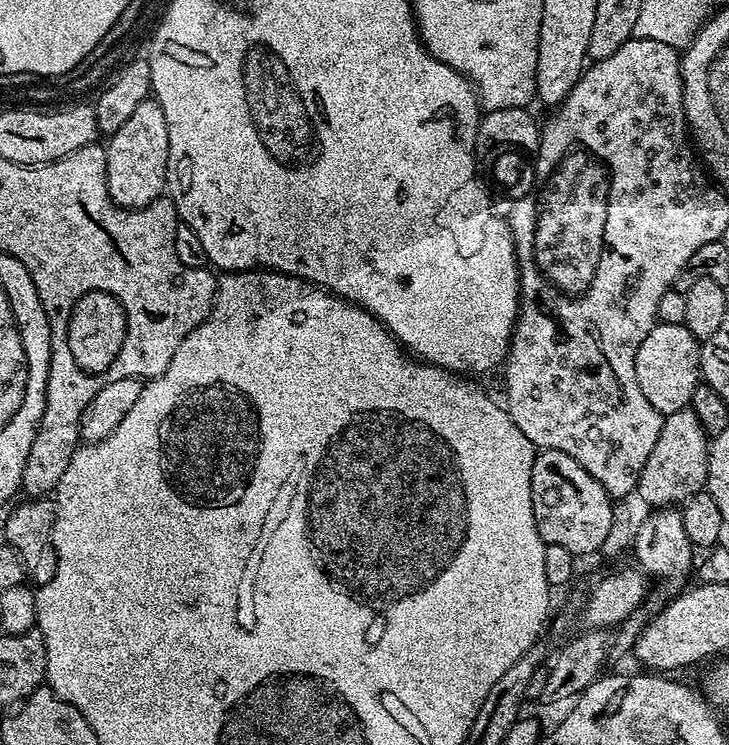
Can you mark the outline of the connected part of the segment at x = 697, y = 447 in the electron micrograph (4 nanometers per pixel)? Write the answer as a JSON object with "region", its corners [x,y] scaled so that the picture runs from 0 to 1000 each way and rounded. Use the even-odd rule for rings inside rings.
{"region":[[[948,546],[915,554],[911,558],[908,583],[903,583],[903,593],[897,593],[897,604],[892,604],[886,626],[881,626],[875,666],[886,675],[896,677],[896,683],[904,685],[937,678],[952,663],[967,659],[971,647],[973,600],[974,585],[966,579],[957,556]]]}

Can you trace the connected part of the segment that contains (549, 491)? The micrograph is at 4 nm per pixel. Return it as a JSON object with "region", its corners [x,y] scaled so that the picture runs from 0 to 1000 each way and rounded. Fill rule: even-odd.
{"region":[[[748,601],[737,605],[727,652],[733,701],[748,730],[771,733],[791,749],[823,741],[826,728],[831,728],[831,717],[837,717],[842,671],[819,644],[809,642],[804,630],[793,626],[782,609]]]}

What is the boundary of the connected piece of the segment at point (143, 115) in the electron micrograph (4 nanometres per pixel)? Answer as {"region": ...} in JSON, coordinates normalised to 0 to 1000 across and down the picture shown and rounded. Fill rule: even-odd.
{"region":[[[211,133],[198,134],[178,160],[147,184],[145,244],[151,266],[163,279],[198,279],[226,262],[230,246],[233,180],[228,180],[228,153]]]}

